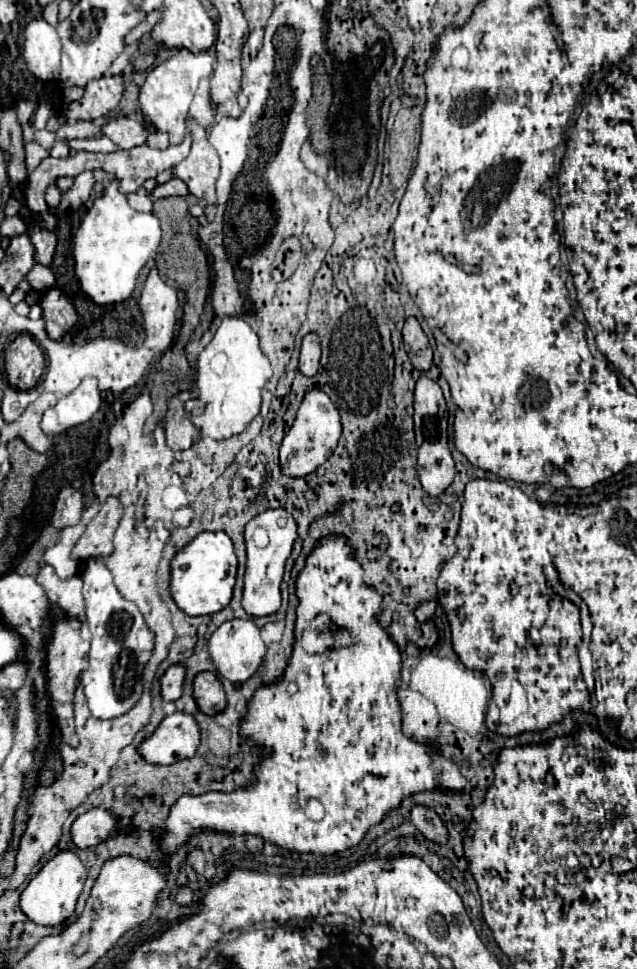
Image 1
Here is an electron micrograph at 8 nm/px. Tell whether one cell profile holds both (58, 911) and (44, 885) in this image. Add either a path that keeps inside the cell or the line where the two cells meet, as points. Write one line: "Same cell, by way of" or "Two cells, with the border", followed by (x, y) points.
Same cell, by way of (53, 899)

